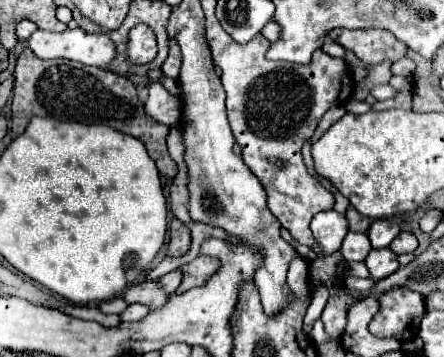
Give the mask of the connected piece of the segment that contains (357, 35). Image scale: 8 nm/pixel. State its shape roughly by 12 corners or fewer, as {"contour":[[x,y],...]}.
{"contour":[[332,29],[360,61],[398,61],[408,47],[384,29]]}

